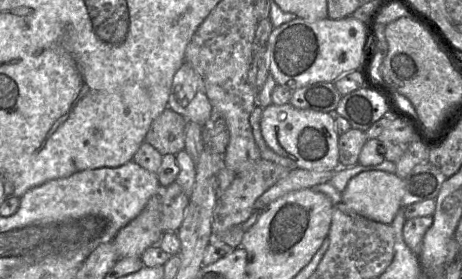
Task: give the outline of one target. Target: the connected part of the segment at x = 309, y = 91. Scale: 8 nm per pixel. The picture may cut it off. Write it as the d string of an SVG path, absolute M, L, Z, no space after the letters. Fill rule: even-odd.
M317 82L294 90L289 103L298 109L334 114L341 98L333 82Z

